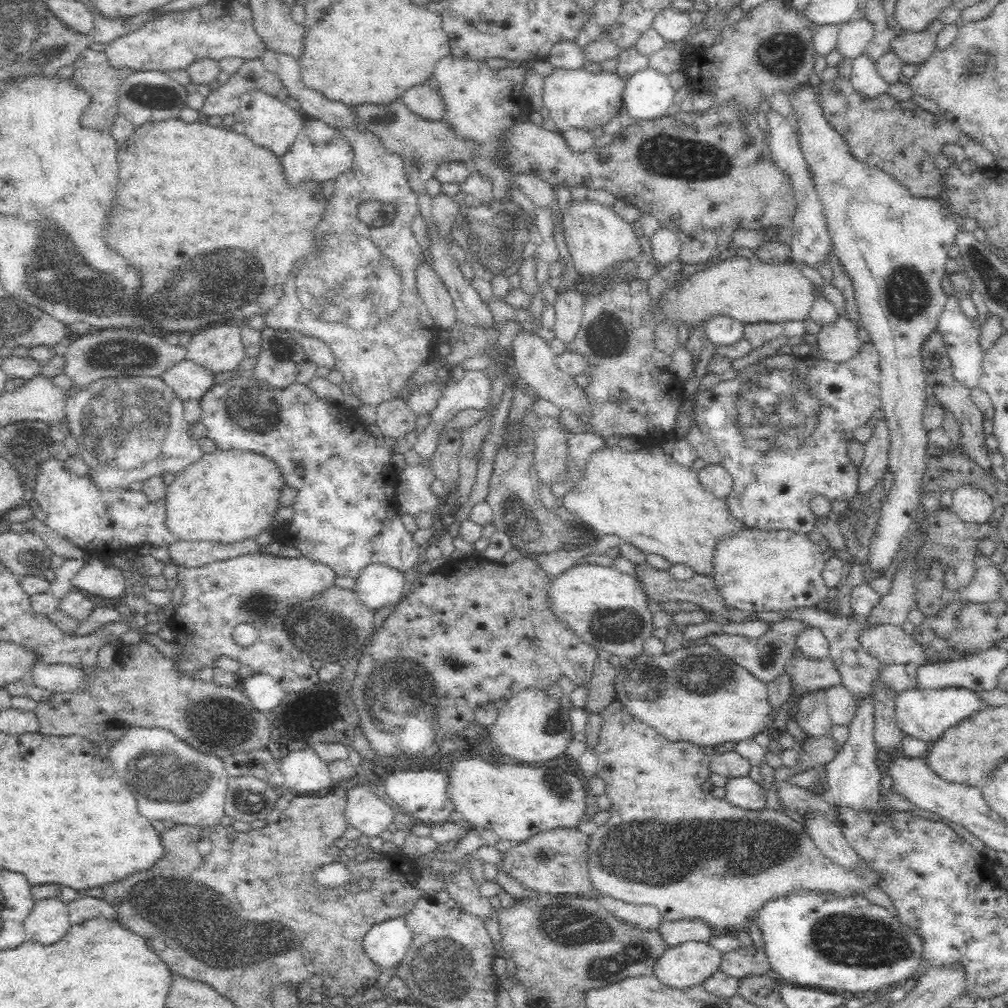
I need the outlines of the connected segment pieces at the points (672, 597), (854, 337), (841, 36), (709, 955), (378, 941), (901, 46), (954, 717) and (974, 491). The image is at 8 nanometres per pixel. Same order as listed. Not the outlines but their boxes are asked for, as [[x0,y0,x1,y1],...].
[[634,562,753,623],[817,317,861,363],[837,17,875,59],[653,942,723,989],[363,916,412,970],[890,19,944,64],[894,688,984,744],[952,485,997,523]]

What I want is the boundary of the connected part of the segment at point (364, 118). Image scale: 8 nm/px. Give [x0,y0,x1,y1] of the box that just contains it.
[350,100,477,196]

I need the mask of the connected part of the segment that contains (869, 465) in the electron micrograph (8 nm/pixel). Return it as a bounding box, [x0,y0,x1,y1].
[857,420,891,496]

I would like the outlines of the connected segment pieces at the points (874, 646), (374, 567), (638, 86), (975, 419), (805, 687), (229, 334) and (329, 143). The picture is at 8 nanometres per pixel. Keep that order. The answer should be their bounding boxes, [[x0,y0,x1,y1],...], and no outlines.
[[860,621,927,666],[354,564,407,611],[621,67,674,121],[921,330,993,474],[784,647,841,700],[187,322,245,373],[280,118,354,186]]

